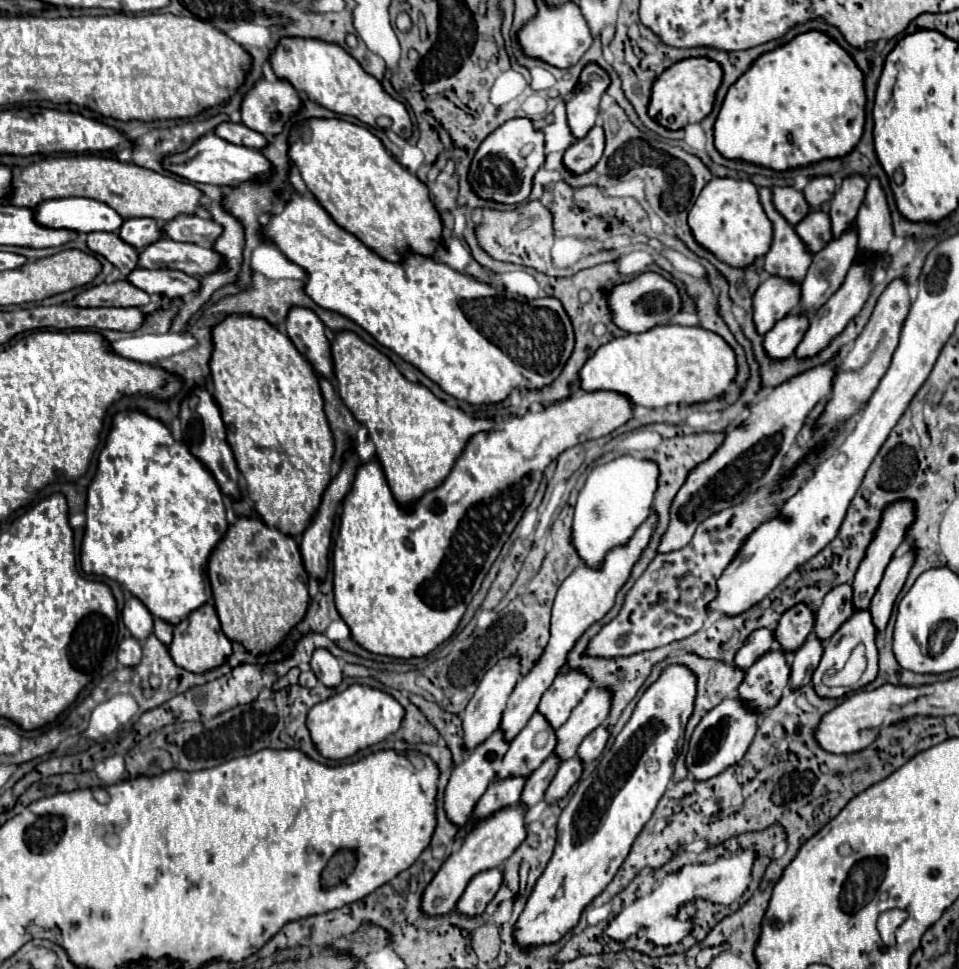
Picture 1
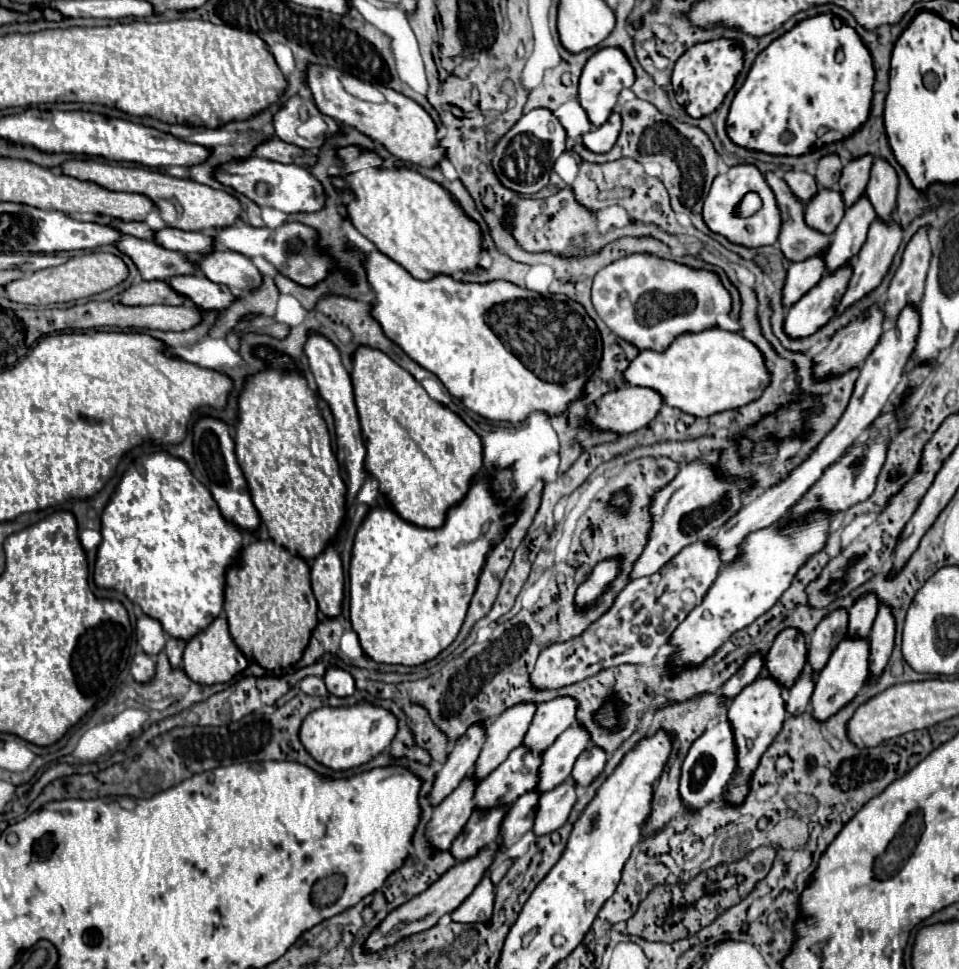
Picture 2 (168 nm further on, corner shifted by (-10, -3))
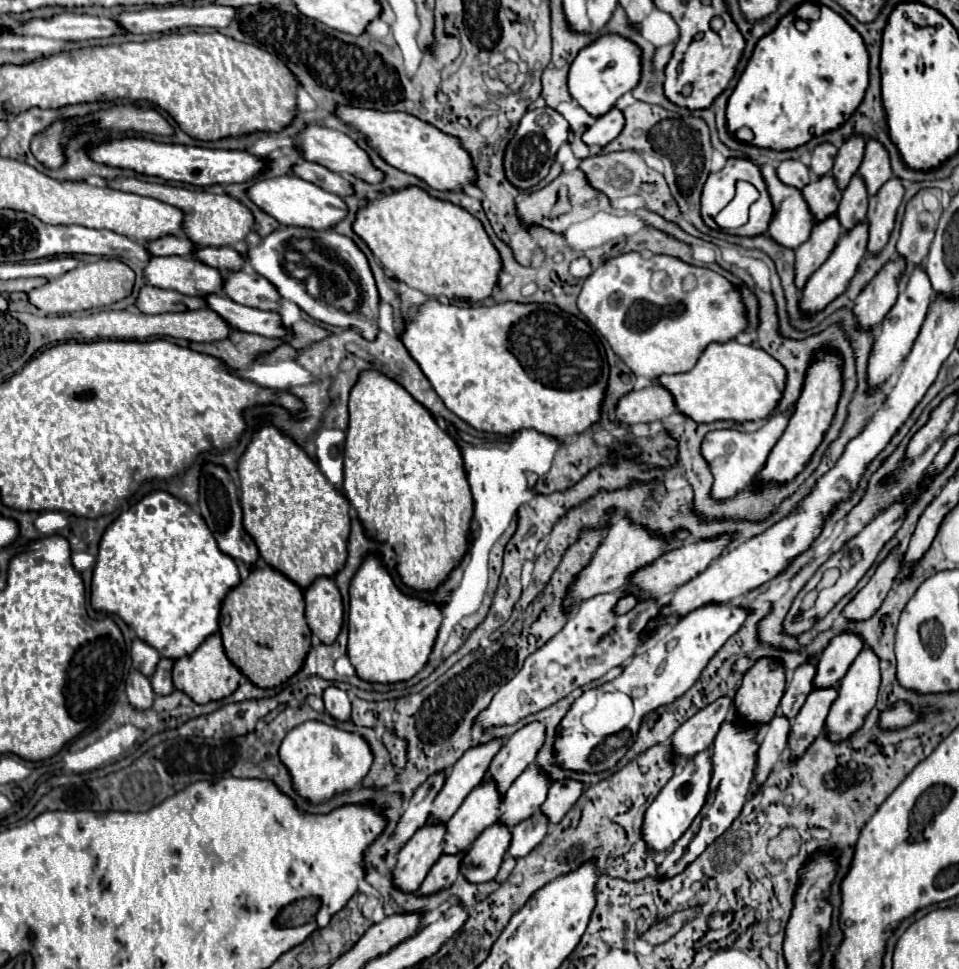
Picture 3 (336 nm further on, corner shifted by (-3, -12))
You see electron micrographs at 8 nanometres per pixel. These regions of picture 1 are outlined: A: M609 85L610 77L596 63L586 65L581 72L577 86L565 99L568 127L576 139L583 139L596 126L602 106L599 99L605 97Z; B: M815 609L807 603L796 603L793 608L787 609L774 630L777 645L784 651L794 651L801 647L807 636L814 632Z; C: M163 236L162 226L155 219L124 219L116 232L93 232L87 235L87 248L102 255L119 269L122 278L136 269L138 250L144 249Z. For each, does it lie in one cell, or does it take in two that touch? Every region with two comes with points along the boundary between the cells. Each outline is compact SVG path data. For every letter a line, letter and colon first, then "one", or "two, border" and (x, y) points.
A: one
B: one
C: two, border (116, 232), (120, 238), (137, 250)

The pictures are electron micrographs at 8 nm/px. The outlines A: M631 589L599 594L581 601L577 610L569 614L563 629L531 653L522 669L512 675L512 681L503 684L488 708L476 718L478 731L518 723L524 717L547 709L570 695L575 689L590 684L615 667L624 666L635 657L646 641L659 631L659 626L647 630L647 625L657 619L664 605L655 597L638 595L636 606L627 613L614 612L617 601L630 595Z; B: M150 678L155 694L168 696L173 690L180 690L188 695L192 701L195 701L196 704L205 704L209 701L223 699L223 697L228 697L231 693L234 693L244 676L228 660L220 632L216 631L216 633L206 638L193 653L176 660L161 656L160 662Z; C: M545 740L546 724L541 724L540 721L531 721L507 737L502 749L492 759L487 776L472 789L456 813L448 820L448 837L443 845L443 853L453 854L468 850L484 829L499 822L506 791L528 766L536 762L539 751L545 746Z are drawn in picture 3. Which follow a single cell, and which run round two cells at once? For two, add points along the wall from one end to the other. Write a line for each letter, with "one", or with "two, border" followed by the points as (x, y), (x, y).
A: one
B: two, border (174, 660), (171, 679), (175, 689)
C: two, border (487, 776), (495, 782), (497, 789), (503, 796)

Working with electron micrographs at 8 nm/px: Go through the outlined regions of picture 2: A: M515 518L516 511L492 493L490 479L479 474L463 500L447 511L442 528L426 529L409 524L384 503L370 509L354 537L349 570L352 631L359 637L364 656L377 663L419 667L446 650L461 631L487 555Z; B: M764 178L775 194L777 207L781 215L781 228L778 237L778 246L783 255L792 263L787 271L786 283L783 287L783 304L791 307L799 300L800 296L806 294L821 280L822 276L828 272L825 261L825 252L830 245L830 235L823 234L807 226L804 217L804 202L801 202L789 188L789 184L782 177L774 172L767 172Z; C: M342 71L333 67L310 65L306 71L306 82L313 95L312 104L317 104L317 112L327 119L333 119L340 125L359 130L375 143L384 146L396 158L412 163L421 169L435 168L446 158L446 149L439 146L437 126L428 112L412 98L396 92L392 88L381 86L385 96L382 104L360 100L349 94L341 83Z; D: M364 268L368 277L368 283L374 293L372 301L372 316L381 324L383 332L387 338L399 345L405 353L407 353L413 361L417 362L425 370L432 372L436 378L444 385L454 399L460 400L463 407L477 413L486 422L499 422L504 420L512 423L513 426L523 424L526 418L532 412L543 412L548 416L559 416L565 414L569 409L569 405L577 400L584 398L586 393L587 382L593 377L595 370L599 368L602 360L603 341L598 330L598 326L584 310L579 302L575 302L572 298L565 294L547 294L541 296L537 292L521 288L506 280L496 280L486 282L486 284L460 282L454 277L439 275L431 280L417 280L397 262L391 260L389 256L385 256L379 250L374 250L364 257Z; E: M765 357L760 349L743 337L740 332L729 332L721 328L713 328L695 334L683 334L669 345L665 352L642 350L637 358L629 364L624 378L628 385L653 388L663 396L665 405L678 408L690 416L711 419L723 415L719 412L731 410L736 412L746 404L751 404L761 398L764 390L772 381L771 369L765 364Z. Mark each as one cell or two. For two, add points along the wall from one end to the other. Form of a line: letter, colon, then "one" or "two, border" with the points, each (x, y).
A: one
B: two, border (824, 252), (808, 257), (792, 262)
C: one
D: one
E: one

